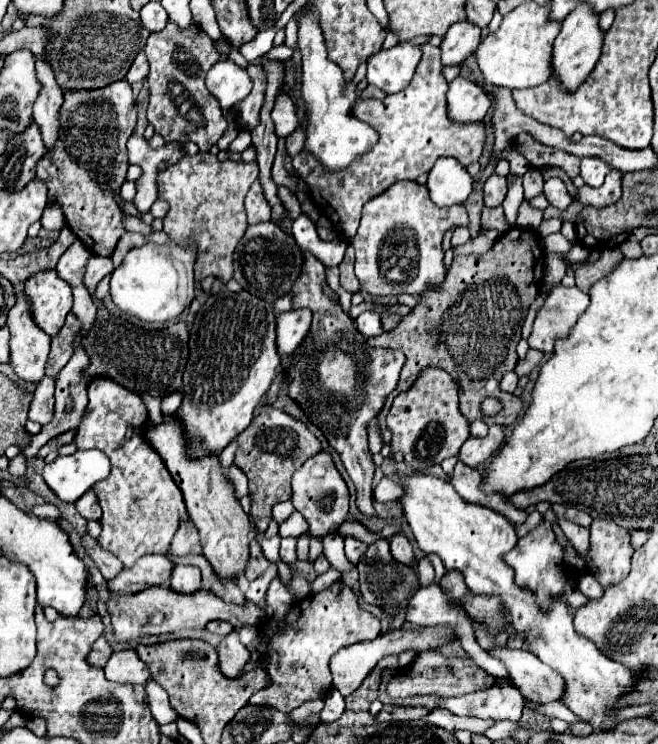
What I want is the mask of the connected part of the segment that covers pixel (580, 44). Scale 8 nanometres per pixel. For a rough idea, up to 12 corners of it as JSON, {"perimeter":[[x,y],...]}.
{"perimeter":[[581,2],[553,42],[551,76],[577,90],[599,60],[599,16]]}

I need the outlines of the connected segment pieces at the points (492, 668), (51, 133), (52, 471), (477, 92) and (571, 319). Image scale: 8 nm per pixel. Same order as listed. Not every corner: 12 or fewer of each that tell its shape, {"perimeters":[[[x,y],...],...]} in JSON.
{"perimeters":[[[441,586],[419,588],[405,608],[413,626],[453,626],[479,668],[511,680],[505,664],[487,654],[461,606],[449,606]],[[37,58],[43,88],[33,106],[45,148],[55,146],[63,92],[45,60]],[[77,450],[45,464],[59,500],[77,502],[109,476],[109,458]],[[465,78],[449,82],[447,114],[459,124],[483,122],[485,92]],[[555,286],[535,316],[529,346],[551,354],[587,310],[577,286]]]}

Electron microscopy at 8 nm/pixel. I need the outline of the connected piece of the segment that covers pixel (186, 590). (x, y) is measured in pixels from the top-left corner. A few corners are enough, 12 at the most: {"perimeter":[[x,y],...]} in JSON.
{"perimeter":[[175,566],[169,588],[193,594],[201,588],[197,566]]}

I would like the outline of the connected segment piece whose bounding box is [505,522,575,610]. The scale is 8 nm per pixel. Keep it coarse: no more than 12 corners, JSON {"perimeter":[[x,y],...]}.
{"perimeter":[[541,522],[505,554],[517,584],[537,594],[537,606],[563,598],[575,584],[563,546]]}

